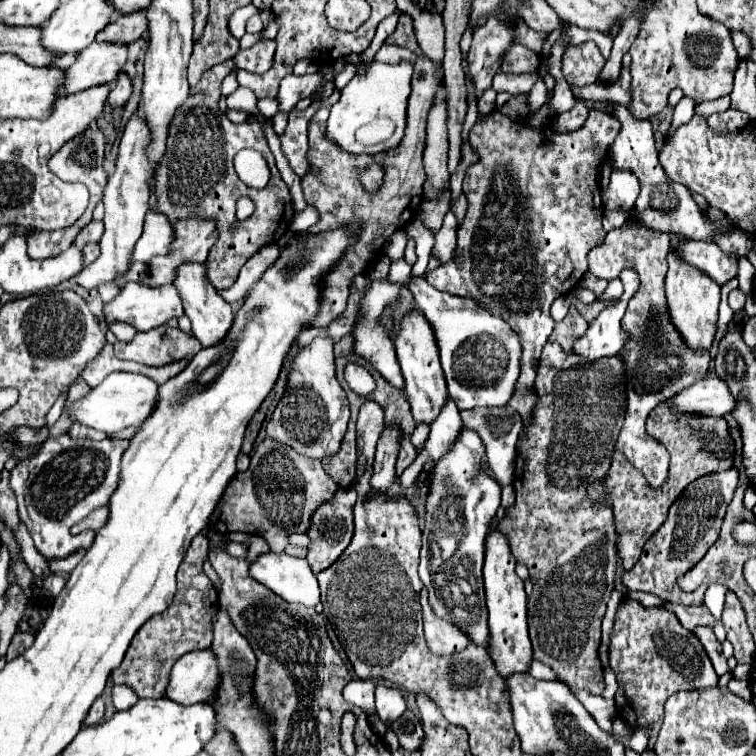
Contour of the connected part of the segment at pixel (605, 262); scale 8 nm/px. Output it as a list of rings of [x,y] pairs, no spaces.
[[[626,223],[618,229],[612,229],[604,243],[588,253],[588,271],[600,279],[618,279],[622,269],[632,269],[640,277],[640,287],[630,299],[622,319],[622,325],[626,331],[630,331],[630,341],[626,349],[620,351],[622,359],[626,359],[628,371],[628,409],[624,427],[616,441],[616,449],[624,453],[638,471],[642,471],[652,487],[662,487],[666,483],[670,455],[658,439],[646,433],[646,417],[662,399],[668,399],[702,379],[710,367],[710,355],[700,355],[702,351],[686,351],[686,347],[682,347],[682,339],[678,339],[678,333],[674,327],[670,327],[670,319],[666,319],[664,277],[668,271],[668,249],[670,237],[666,233]]]

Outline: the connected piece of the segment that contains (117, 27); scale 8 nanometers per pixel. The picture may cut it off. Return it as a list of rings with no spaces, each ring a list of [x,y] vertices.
[[[146,9],[134,11],[128,15],[118,15],[110,27],[100,31],[96,35],[96,41],[112,41],[112,43],[132,43],[136,41],[144,31],[148,31],[146,23]]]

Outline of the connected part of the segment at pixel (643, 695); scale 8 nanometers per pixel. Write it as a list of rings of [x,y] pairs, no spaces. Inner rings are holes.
[[[624,597],[616,613],[616,625],[610,641],[610,665],[618,677],[616,705],[634,729],[652,727],[650,749],[662,725],[666,699],[682,689],[702,689],[718,685],[718,675],[700,641],[678,623],[672,611],[664,607],[644,607],[640,601]]]

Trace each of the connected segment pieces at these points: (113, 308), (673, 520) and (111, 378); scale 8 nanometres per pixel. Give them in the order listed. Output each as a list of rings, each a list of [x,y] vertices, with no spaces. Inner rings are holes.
[[[126,283],[124,289],[120,289],[118,297],[104,305],[104,317],[108,321],[124,321],[134,325],[138,331],[150,331],[154,327],[160,327],[168,323],[170,319],[180,319],[184,315],[182,301],[178,299],[176,291],[172,285],[162,285],[162,287],[148,287],[142,283]]]
[[[734,467],[722,473],[704,475],[702,479],[696,479],[694,483],[690,483],[686,491],[682,491],[682,495],[676,499],[676,503],[670,507],[670,513],[664,525],[646,541],[638,563],[622,575],[624,585],[632,591],[656,593],[658,597],[670,603],[694,606],[703,604],[704,592],[685,593],[676,585],[676,579],[682,573],[690,571],[718,539],[726,507],[736,487],[738,487],[738,471]]]
[[[110,373],[98,387],[94,387],[88,397],[76,405],[66,405],[72,419],[88,427],[100,429],[106,435],[114,435],[126,427],[140,427],[158,405],[158,385],[154,379],[140,373]]]

